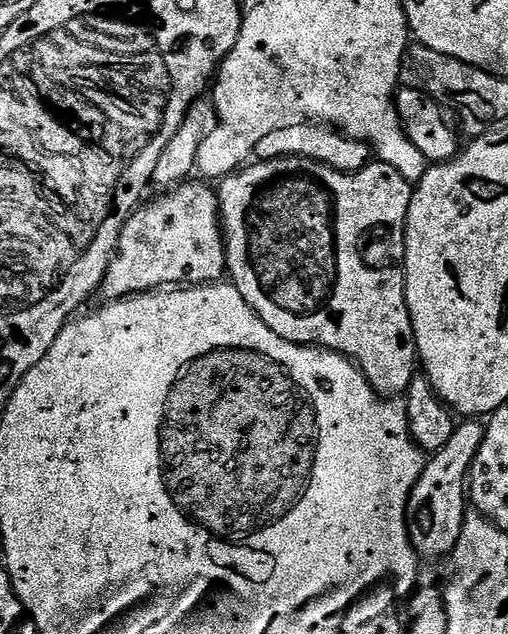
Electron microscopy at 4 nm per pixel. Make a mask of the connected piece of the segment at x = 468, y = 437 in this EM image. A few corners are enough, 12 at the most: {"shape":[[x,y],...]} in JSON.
{"shape":[[454,425],[413,491],[422,559],[448,559],[463,532],[467,483],[486,427]]}

